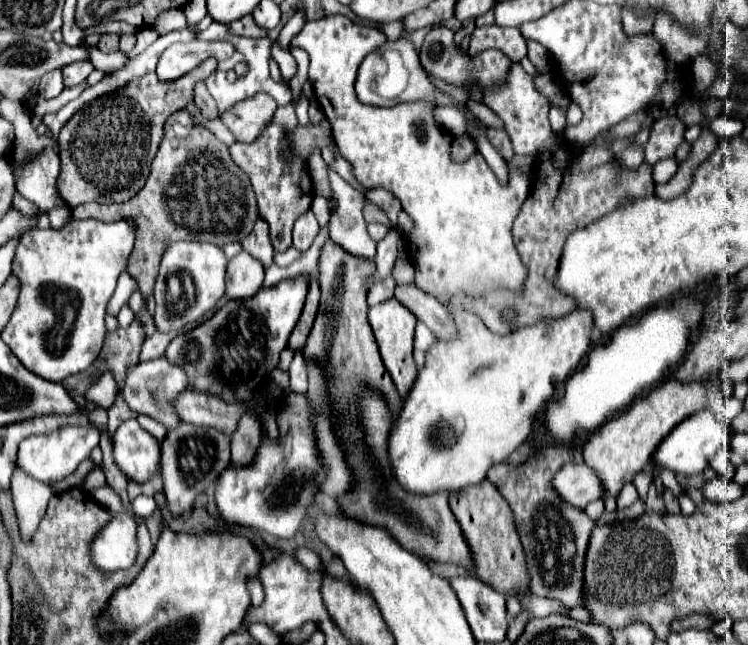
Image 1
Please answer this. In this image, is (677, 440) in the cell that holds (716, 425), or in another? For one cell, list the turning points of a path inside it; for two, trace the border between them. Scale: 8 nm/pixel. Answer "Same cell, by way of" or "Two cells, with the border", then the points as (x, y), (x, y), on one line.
Same cell, by way of (696, 434)

